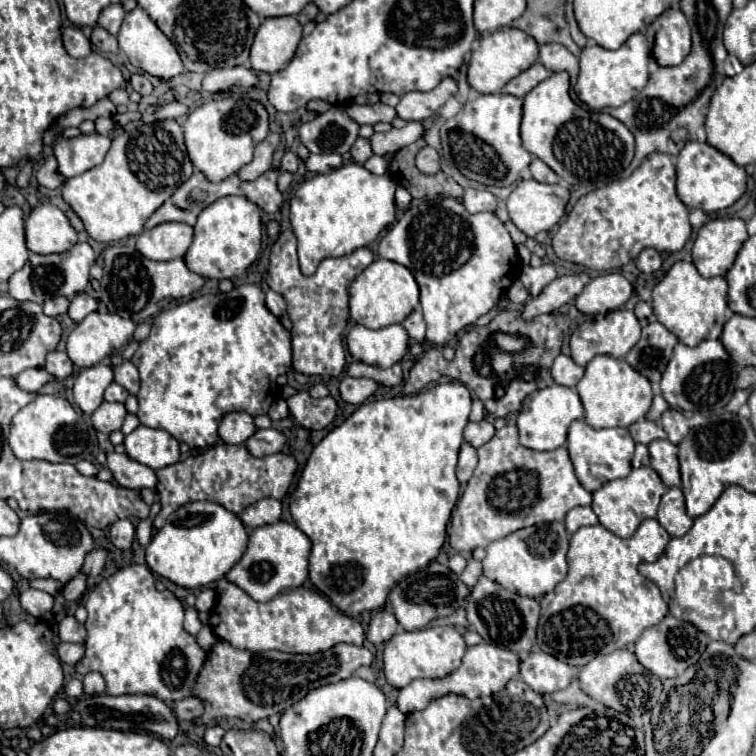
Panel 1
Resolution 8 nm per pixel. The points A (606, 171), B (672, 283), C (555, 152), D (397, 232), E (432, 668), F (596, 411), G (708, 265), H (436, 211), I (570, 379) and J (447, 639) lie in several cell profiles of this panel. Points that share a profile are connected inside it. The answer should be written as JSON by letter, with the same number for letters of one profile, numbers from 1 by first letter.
{"A":1,"B":2,"C":1,"D":3,"E":4,"F":5,"G":6,"H":3,"I":7,"J":4}

